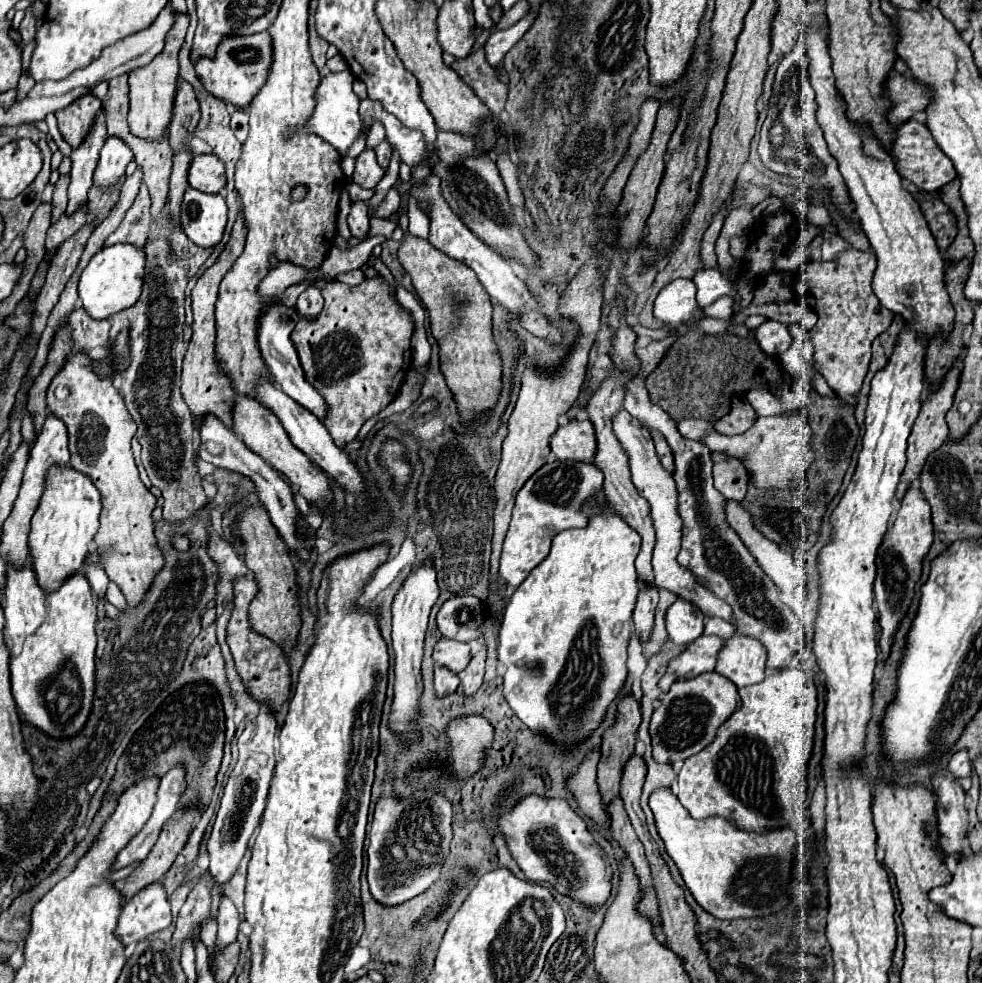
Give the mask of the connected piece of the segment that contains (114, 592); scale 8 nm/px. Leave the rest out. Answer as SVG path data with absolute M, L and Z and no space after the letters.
M110 581L108 584L106 598L113 606L115 606L120 611L125 611L129 607L121 590L112 581Z

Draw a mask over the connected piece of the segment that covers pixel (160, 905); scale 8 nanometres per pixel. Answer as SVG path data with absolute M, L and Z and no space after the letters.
M150 884L124 904L116 924L116 936L120 942L124 942L124 946L128 946L148 938L162 928L168 928L170 920L166 890L160 884Z

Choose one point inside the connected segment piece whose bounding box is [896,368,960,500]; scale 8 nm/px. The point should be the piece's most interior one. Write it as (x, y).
(929, 432)

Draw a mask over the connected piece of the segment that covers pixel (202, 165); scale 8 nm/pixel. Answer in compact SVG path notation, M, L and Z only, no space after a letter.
M200 154L192 160L188 180L194 190L218 194L226 186L226 168L214 154Z

